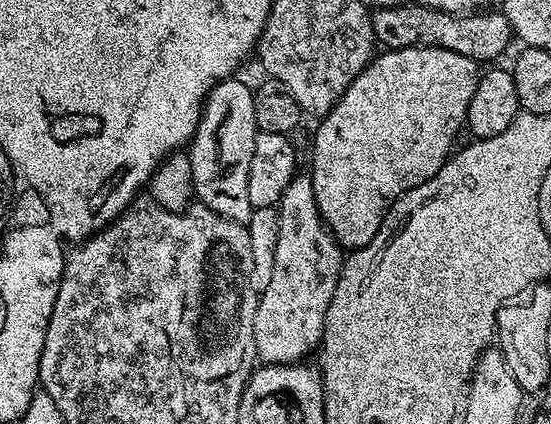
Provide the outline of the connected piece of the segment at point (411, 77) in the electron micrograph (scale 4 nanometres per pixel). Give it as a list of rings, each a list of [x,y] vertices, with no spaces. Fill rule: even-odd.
[[[445,48],[384,49],[376,53],[361,76],[349,84],[335,107],[322,115],[315,143],[309,150],[309,177],[323,223],[340,246],[358,248],[369,244],[369,240],[377,236],[387,209],[405,192],[425,184],[425,180],[444,166],[453,153],[457,130],[466,123],[469,100],[473,100],[480,73],[480,67],[469,56]]]

